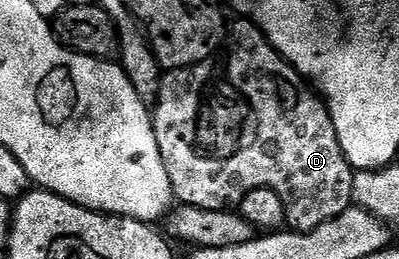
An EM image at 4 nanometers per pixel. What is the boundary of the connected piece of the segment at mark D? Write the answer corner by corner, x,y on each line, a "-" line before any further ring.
238,19
242,20
236,21
231,28
229,25
228,39
225,41
224,47
217,55
207,60
203,68
195,66
167,71
162,77
161,84
158,85
158,99
152,108
152,119
156,134
156,146
160,146
160,158
164,162
164,170
167,171
170,185
174,191
174,199
178,204
225,212
237,209
238,203
252,190
270,188
276,194
280,194
280,202
284,202
286,224
295,232
311,232
316,230
316,226
324,226
324,222
344,214
344,210
348,210
352,206
354,199
352,182
355,169
350,167
350,163
347,162
340,150
340,142
336,138
334,123
321,95
271,46
266,35
261,32
253,20

